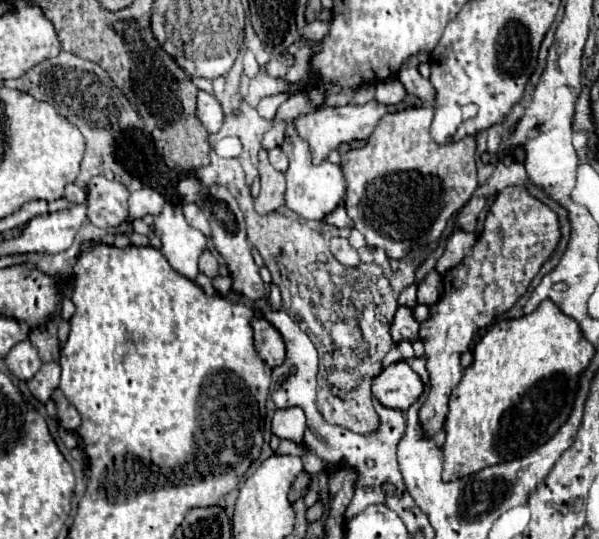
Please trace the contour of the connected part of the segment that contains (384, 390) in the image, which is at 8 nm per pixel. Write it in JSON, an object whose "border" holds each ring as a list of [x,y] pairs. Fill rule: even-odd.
{"border":[[[404,360],[382,368],[382,372],[372,380],[374,398],[386,408],[402,412],[418,400],[422,390],[422,380]]]}

